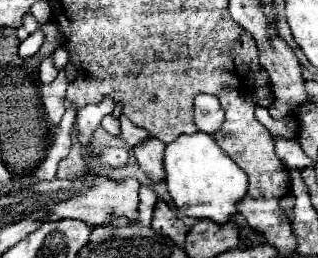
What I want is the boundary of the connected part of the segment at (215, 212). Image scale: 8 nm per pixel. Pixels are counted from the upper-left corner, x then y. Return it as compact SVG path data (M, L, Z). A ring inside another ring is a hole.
M197 131L193 135L179 135L173 143L165 145L163 155L165 183L169 195L177 209L195 219L211 219L215 223L225 223L235 215L235 203L247 191L247 175L227 157L211 135Z

